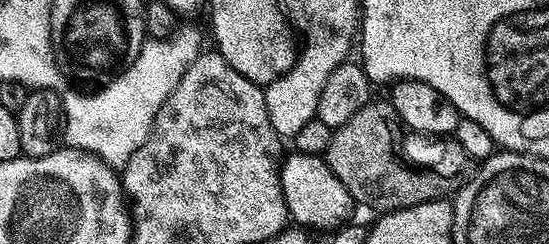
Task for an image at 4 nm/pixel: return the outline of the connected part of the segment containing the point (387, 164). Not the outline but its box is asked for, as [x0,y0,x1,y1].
[324,101,472,213]

